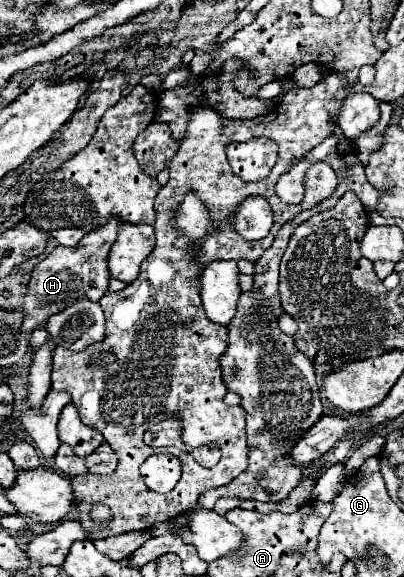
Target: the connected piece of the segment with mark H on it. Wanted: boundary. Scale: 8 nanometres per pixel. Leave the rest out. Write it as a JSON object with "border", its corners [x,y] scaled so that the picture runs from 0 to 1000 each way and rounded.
{"border":[[[277,378],[262,392],[213,406],[183,433],[144,426],[124,440],[109,444],[109,451],[79,471],[79,482],[69,492],[69,510],[59,516],[64,551],[54,562],[54,575],[74,575],[94,565],[109,565],[129,544],[153,541],[193,513],[213,513],[228,523],[243,523],[262,510],[267,492],[272,492],[267,437],[287,409],[292,409],[292,378]]]}

